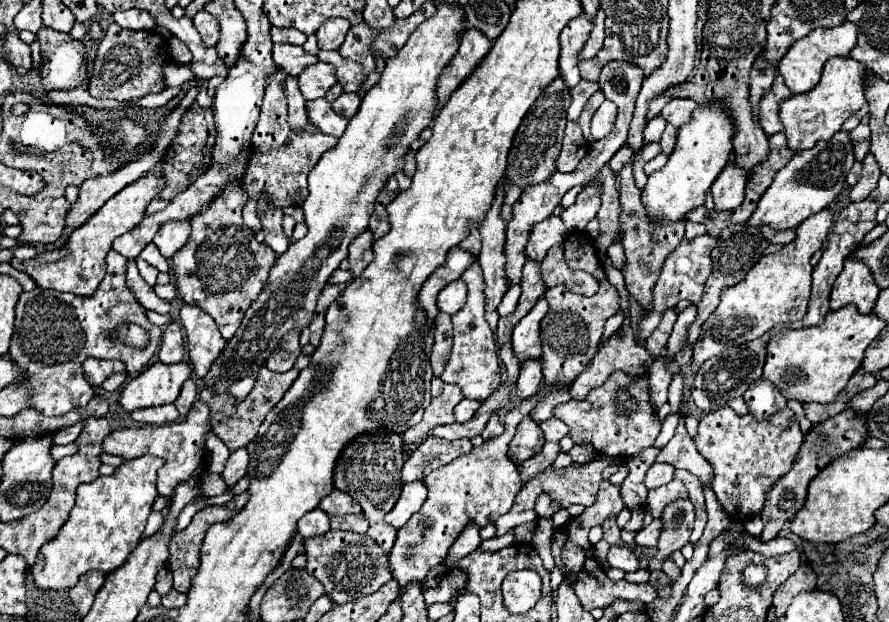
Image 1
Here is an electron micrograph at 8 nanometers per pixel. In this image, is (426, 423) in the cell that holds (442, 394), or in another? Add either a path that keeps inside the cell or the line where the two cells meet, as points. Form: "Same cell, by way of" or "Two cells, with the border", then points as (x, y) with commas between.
Same cell, by way of (433, 409)

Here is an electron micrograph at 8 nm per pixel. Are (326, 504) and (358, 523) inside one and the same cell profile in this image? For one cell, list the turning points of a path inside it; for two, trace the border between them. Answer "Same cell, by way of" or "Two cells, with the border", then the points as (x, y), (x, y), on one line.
Two cells, with the border (330, 518), (333, 518), (334, 516), (345, 516), (348, 514), (364, 515)

